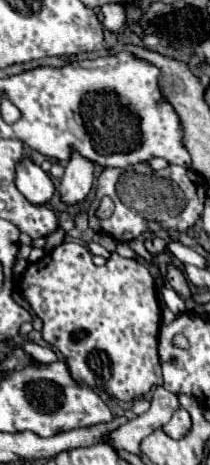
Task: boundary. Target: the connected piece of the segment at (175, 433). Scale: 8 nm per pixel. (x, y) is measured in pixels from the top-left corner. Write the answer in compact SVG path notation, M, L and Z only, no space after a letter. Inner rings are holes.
M176 409L176 413L172 415L172 421L168 421L168 425L164 425L164 433L170 435L172 439L180 439L190 431L190 415L186 409Z

